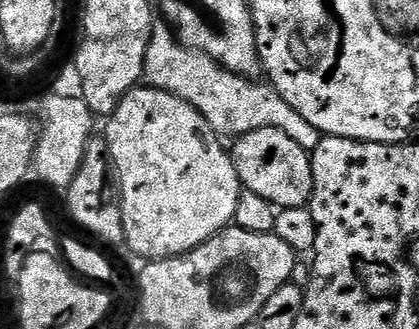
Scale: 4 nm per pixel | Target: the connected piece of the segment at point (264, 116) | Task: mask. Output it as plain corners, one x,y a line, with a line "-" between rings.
166,23
154,26
145,55
143,81
150,88
172,93
189,103
223,139
238,139
258,129
287,129
290,121
294,122
297,117
293,107
289,107
289,103
266,84
254,85
254,80
230,73
209,55
180,45
179,38

